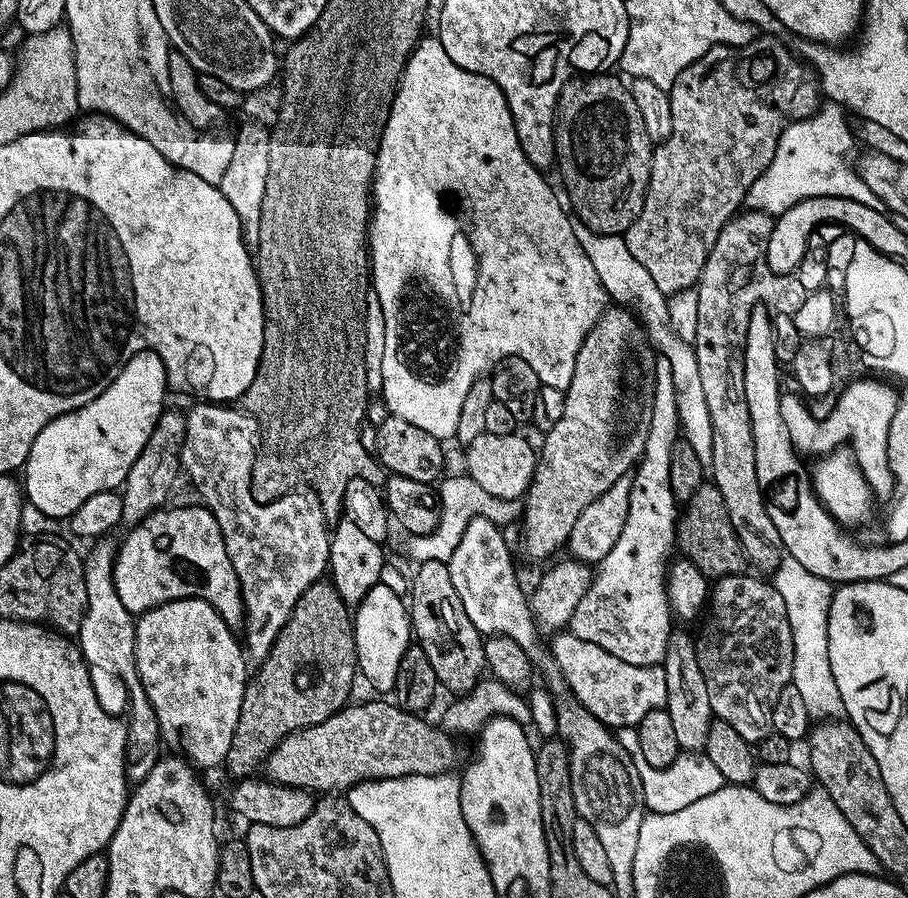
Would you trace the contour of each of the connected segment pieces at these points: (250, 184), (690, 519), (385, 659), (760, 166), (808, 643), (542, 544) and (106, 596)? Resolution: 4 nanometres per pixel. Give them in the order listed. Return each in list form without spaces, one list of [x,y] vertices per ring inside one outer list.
[[[271,115],[261,120],[248,120],[234,136],[234,154],[230,158],[230,166],[226,166],[226,174],[222,174],[219,188],[222,194],[234,206],[234,214],[238,214],[238,222],[242,226],[244,243],[249,249],[258,246],[258,222],[262,218],[262,194],[266,194],[266,174],[270,158],[271,127],[274,123]]]
[[[705,482],[683,505],[676,522],[675,547],[683,559],[694,562],[698,570],[709,578],[719,578],[743,573],[746,568],[744,551],[738,542],[734,526],[730,526],[730,514],[726,511],[726,498],[711,482]]]
[[[387,582],[375,584],[370,590],[370,594],[366,594],[366,598],[362,598],[362,602],[355,605],[354,620],[356,623],[356,663],[358,665],[359,675],[363,677],[363,679],[365,676],[365,678],[380,691],[377,693],[391,693],[396,687],[398,666],[402,666],[402,654],[406,654],[406,650],[414,640],[412,634],[412,617],[405,597],[403,600]]]
[[[764,34],[754,43],[741,48],[716,44],[710,50],[706,50],[706,54],[702,54],[702,58],[698,58],[698,62],[686,66],[686,70],[682,70],[682,74],[678,74],[678,78],[672,83],[668,92],[670,114],[674,118],[674,130],[670,134],[670,138],[652,153],[652,173],[648,179],[648,192],[644,196],[644,205],[636,221],[623,235],[626,246],[630,246],[630,254],[634,254],[634,258],[638,258],[638,262],[642,262],[642,266],[646,266],[646,271],[650,274],[650,278],[654,278],[658,290],[662,290],[665,294],[682,292],[686,288],[693,287],[699,281],[702,270],[706,266],[706,258],[710,258],[710,250],[714,250],[714,242],[718,242],[718,234],[722,234],[728,221],[741,211],[750,186],[754,186],[754,182],[758,182],[758,178],[766,170],[766,166],[770,166],[770,162],[774,158],[774,150],[778,150],[778,142],[785,130],[788,129],[788,125],[796,120],[805,120],[807,116],[813,116],[821,107],[822,93],[816,73],[793,49],[792,53],[782,41],[776,39],[780,38],[772,34]]]
[[[791,558],[780,561],[774,572],[774,585],[786,605],[790,630],[793,631],[794,666],[792,683],[798,686],[806,706],[811,708],[813,717],[840,718],[844,716],[842,698],[838,694],[838,682],[834,682],[834,670],[830,670],[830,650],[828,649],[828,607],[832,601],[834,585],[830,580],[810,574],[802,562]]]
[[[623,306],[609,307],[602,313],[595,326],[590,330],[588,337],[582,342],[582,346],[578,350],[578,358],[574,362],[574,378],[564,394],[562,418],[558,418],[558,422],[554,422],[554,426],[551,430],[543,433],[542,439],[544,439],[544,445],[539,445],[538,455],[536,457],[536,469],[532,475],[532,481],[528,487],[526,497],[522,502],[524,548],[528,551],[530,559],[544,560],[551,552],[556,552],[559,548],[563,549],[565,545],[567,545],[570,530],[574,530],[574,522],[578,522],[578,514],[582,514],[582,510],[586,510],[586,506],[590,506],[590,502],[594,502],[599,496],[606,494],[606,490],[610,490],[610,486],[614,486],[614,482],[625,479],[625,477],[637,467],[638,461],[644,454],[644,443],[648,437],[648,432],[654,427],[652,407],[656,404],[655,359],[657,360],[657,357],[654,355],[652,345],[648,343],[648,334],[645,332],[643,324],[640,323],[639,319],[637,319],[629,309]]]
[[[100,538],[89,548],[92,549],[89,550],[88,556],[86,552],[84,560],[88,608],[84,611],[84,617],[80,623],[78,647],[89,669],[97,673],[98,671],[113,672],[128,691],[128,716],[126,715],[128,750],[124,765],[128,771],[129,781],[139,782],[144,780],[146,774],[150,774],[150,770],[154,770],[156,763],[162,759],[160,727],[158,718],[154,714],[154,706],[150,706],[150,698],[146,698],[146,690],[142,686],[136,669],[136,655],[134,654],[136,621],[133,613],[128,612],[126,606],[122,606],[118,598],[118,590],[114,586],[112,567],[118,551],[117,541],[115,539],[112,541],[112,538]]]

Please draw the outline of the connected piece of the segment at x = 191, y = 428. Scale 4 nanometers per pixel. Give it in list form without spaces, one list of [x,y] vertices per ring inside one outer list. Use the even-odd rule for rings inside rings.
[[[196,402],[192,409],[187,409],[184,421],[186,430],[180,451],[180,466],[183,475],[192,479],[197,494],[204,499],[201,500],[203,507],[210,509],[222,530],[226,554],[230,554],[230,562],[234,566],[234,574],[238,574],[240,593],[244,599],[242,644],[247,655],[259,662],[270,654],[298,598],[302,598],[310,585],[329,571],[328,555],[332,545],[330,524],[324,518],[316,493],[311,490],[288,492],[279,500],[267,502],[261,502],[252,492],[252,467],[260,447],[260,427],[247,412],[224,402]]]

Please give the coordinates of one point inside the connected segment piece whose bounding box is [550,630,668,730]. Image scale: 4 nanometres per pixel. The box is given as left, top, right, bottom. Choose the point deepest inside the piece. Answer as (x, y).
(619, 694)

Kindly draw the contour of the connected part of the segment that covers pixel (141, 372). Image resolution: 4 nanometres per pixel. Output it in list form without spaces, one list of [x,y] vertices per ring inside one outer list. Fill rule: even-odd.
[[[139,352],[122,366],[118,378],[94,398],[94,402],[86,402],[73,412],[54,418],[34,438],[34,446],[30,446],[30,454],[25,462],[22,475],[22,492],[27,503],[33,504],[46,515],[67,518],[86,502],[86,498],[99,492],[110,492],[119,489],[127,481],[130,466],[138,462],[158,418],[166,410],[164,395],[169,395],[168,375],[164,369],[162,358],[156,352]]]

